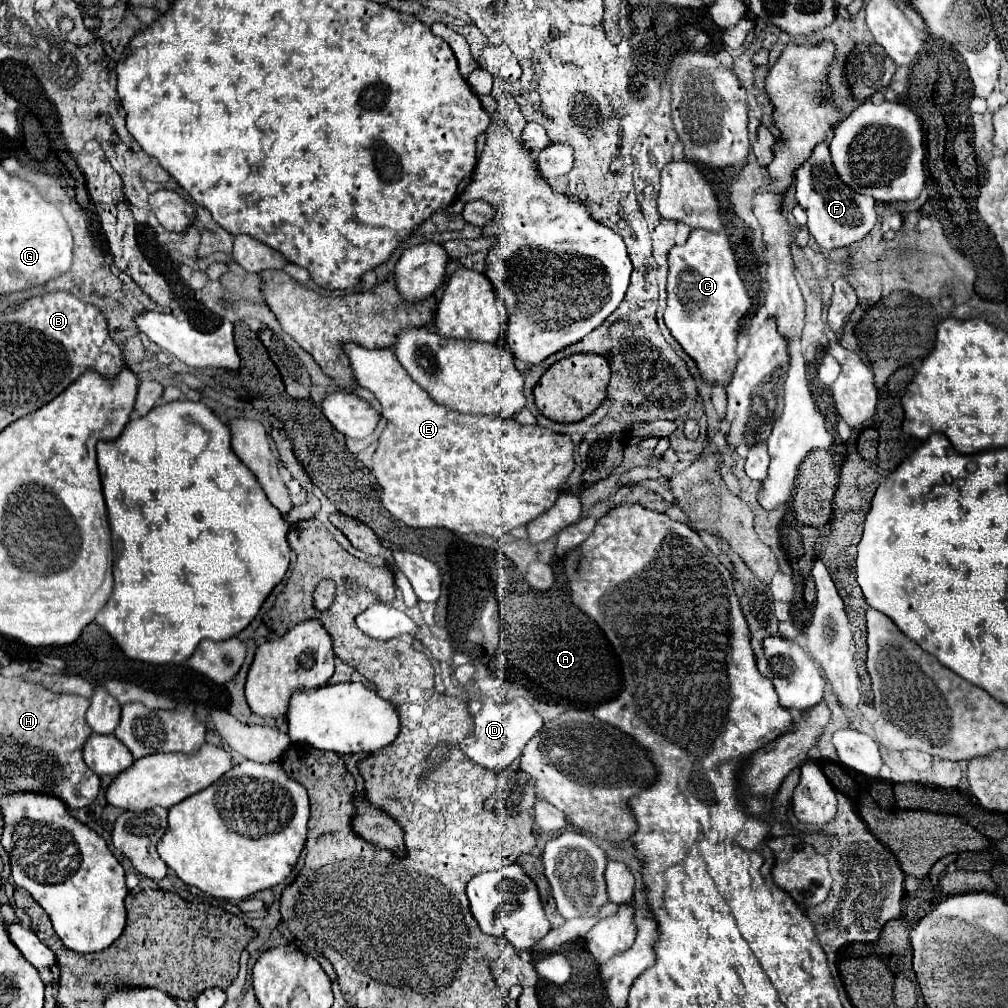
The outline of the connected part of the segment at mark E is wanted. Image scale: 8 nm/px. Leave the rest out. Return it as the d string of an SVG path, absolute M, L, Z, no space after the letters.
M348 344L344 350L358 384L374 392L382 404L382 418L388 420L372 456L372 474L380 486L382 504L394 518L414 528L448 528L456 534L474 532L502 538L512 528L536 520L556 502L560 488L576 468L574 444L568 434L542 426L522 426L516 420L498 416L458 414L446 406L438 406L404 372L392 350L368 350L356 344Z

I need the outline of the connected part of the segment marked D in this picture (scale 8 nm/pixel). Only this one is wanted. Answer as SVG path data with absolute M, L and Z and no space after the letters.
M486 698L482 702L482 710L474 716L474 730L470 736L466 736L460 744L460 750L476 764L490 768L494 772L500 772L502 768L508 768L524 750L526 742L542 728L540 714L524 700L514 698L512 702L498 704L492 698Z

